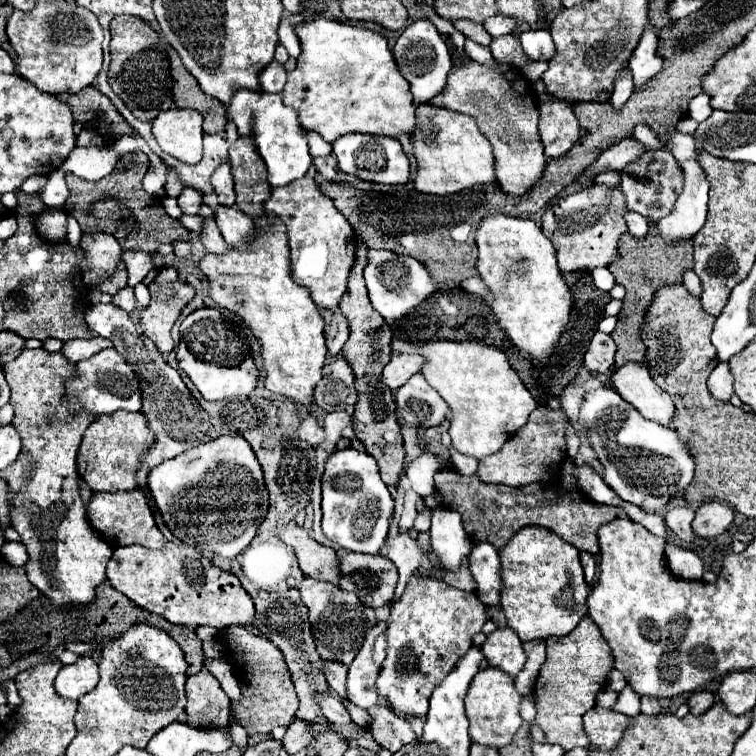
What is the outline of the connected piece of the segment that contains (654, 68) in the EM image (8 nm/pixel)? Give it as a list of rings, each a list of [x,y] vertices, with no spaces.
[[[645,29],[645,35],[629,61],[629,69],[633,73],[635,89],[641,89],[663,69],[663,59],[657,53],[657,33],[653,29]]]

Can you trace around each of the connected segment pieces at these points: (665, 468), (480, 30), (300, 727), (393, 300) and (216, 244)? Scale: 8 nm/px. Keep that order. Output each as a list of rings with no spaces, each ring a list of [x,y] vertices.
[[[603,387],[603,389],[589,391],[585,395],[585,401],[581,407],[581,421],[593,421],[591,431],[589,431],[589,439],[591,439],[593,449],[597,451],[597,457],[605,469],[603,479],[623,501],[633,503],[649,513],[657,513],[673,497],[683,495],[685,487],[693,481],[695,461],[693,461],[693,455],[691,455],[687,443],[673,429],[641,417],[641,413],[631,403],[627,403],[615,389]]]
[[[459,19],[459,21],[453,21],[453,27],[457,31],[461,31],[465,37],[473,39],[475,43],[479,43],[483,47],[489,47],[489,43],[491,43],[491,35],[479,23],[473,23],[473,21],[467,21],[467,19]]]
[[[295,719],[295,721],[289,725],[285,737],[281,739],[281,745],[283,745],[283,749],[287,749],[287,753],[297,753],[297,751],[303,749],[303,747],[307,745],[307,741],[315,735],[315,729],[307,731],[307,727],[311,729],[313,725],[307,725],[307,723],[301,721],[301,719]]]
[[[369,249],[367,257],[369,257],[369,263],[365,267],[365,281],[367,281],[367,289],[369,289],[369,299],[371,299],[371,305],[375,307],[375,311],[379,311],[387,323],[393,323],[393,321],[401,319],[403,315],[411,313],[431,293],[455,289],[447,283],[437,283],[431,277],[431,273],[421,265],[421,261],[415,261],[413,257],[403,257],[403,255],[391,253],[391,251],[375,251],[375,249]]]
[[[203,219],[203,231],[201,231],[201,241],[209,253],[223,255],[229,253],[229,245],[223,241],[217,225],[213,219]]]

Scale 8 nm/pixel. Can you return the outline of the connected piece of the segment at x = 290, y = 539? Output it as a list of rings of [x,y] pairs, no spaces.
[[[295,523],[285,525],[279,531],[279,537],[295,549],[299,567],[307,577],[327,581],[333,585],[339,583],[339,557],[335,549],[317,543],[303,527]]]

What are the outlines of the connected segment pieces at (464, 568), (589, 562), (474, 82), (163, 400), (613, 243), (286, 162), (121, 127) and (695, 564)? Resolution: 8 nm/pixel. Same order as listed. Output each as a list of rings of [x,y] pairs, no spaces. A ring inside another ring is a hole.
[[[463,557],[463,565],[459,567],[459,571],[457,573],[449,573],[447,569],[443,569],[443,565],[439,565],[437,563],[437,567],[443,571],[443,581],[447,583],[447,585],[451,585],[451,587],[455,587],[455,589],[461,589],[461,591],[477,591],[477,583],[475,583],[475,579],[473,579],[473,575],[471,575],[471,571],[469,571],[469,559],[467,557]]]
[[[581,553],[581,565],[585,569],[585,581],[589,585],[593,585],[593,577],[595,577],[595,559],[589,553]]]
[[[469,61],[463,67],[453,67],[449,71],[445,93],[437,95],[431,105],[471,115],[477,121],[481,133],[493,145],[497,183],[503,193],[525,195],[541,179],[547,159],[537,133],[537,97],[523,73],[503,63],[497,63],[495,67],[483,67],[475,61]]]
[[[91,305],[89,311],[85,313],[85,323],[91,327],[95,335],[107,337],[113,341],[113,347],[127,359],[127,363],[135,369],[139,381],[141,381],[141,391],[143,391],[143,413],[149,421],[149,429],[157,435],[157,443],[153,449],[149,449],[143,457],[143,465],[137,471],[137,483],[139,489],[149,495],[147,489],[147,473],[163,463],[165,459],[177,457],[179,453],[185,453],[187,449],[193,449],[195,445],[201,445],[207,439],[207,429],[209,429],[209,413],[199,405],[199,401],[191,395],[187,385],[183,383],[181,375],[177,369],[173,369],[169,363],[163,361],[161,353],[155,349],[153,341],[147,339],[139,327],[131,321],[131,317],[121,311],[115,305]]]
[[[591,185],[549,207],[543,215],[541,229],[555,247],[559,269],[567,273],[581,269],[589,271],[593,267],[607,267],[617,257],[619,235],[627,231],[627,225],[621,215],[621,211],[625,209],[627,207],[621,189],[609,189],[603,185]]]
[[[241,89],[233,95],[231,105],[227,107],[229,117],[235,121],[241,137],[251,137],[261,159],[267,165],[267,181],[271,187],[287,185],[299,177],[303,177],[313,158],[309,153],[307,139],[301,127],[295,109],[283,105],[281,95],[259,95],[247,89]]]
[[[93,85],[85,87],[77,95],[57,95],[57,99],[69,103],[75,121],[81,121],[87,127],[101,129],[103,125],[103,131],[111,131],[115,133],[115,137],[129,135],[133,131],[129,123],[119,115],[115,105]]]
[[[667,539],[665,557],[667,557],[667,563],[669,563],[671,571],[677,577],[701,579],[701,575],[703,575],[703,561],[693,551],[689,551],[685,547],[679,547],[679,545],[675,545],[675,543],[671,543]]]

